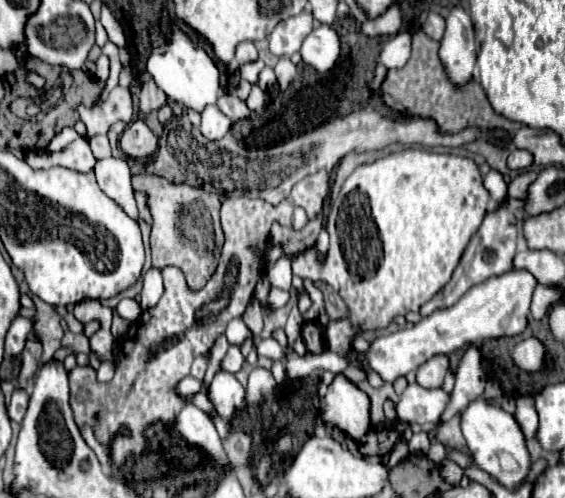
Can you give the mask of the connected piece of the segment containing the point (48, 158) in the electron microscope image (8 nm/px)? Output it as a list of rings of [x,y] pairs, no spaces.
[[[75,140],[67,148],[59,152],[29,152],[25,154],[25,162],[31,168],[49,168],[49,166],[65,166],[77,172],[89,172],[95,166],[95,156],[89,148],[89,142]]]

